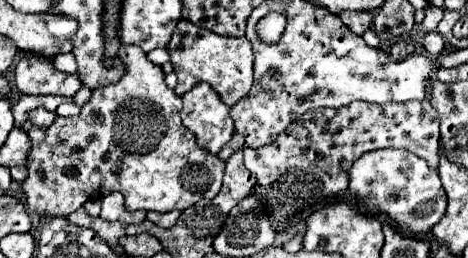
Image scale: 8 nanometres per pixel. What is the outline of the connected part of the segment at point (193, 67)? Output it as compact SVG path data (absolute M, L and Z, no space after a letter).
M181 19L167 51L171 53L171 63L179 79L175 87L177 95L183 95L193 85L207 81L219 93L223 103L231 107L245 97L253 85L253 51L247 37L221 37L209 29L193 25L187 19Z

